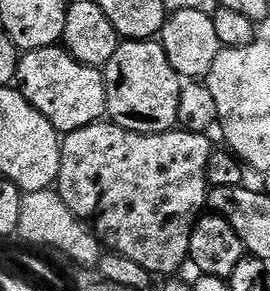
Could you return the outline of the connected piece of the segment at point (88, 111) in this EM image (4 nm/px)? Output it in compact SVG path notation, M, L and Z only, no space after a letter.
M63 47L39 48L23 53L16 80L19 91L61 134L82 130L105 119L108 99L103 71L78 62Z

